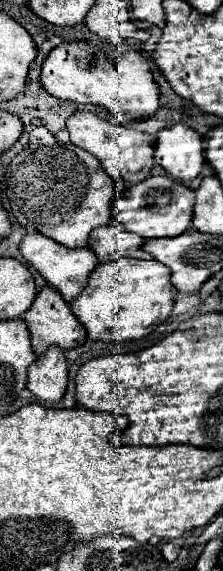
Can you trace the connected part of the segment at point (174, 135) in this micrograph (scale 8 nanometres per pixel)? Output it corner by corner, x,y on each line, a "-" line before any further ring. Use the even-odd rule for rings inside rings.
175,124
157,134
155,158
173,178
189,182
205,164
203,138
187,124

